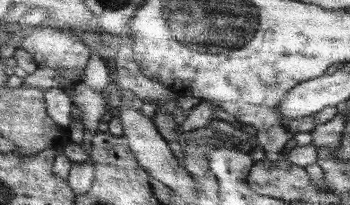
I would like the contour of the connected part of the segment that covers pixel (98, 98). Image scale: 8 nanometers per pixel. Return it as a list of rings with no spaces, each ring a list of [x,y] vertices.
[[[79,82],[79,86],[75,86],[71,92],[69,92],[69,96],[75,100],[75,104],[77,106],[81,106],[83,110],[85,110],[85,140],[83,140],[83,146],[87,146],[87,148],[91,148],[91,144],[93,144],[93,140],[97,138],[97,134],[99,134],[99,124],[101,124],[101,116],[105,114],[105,110],[107,110],[107,102],[105,102],[105,98],[103,98],[103,94],[101,92],[95,92],[95,90],[91,90],[89,86],[85,86],[83,82]]]

